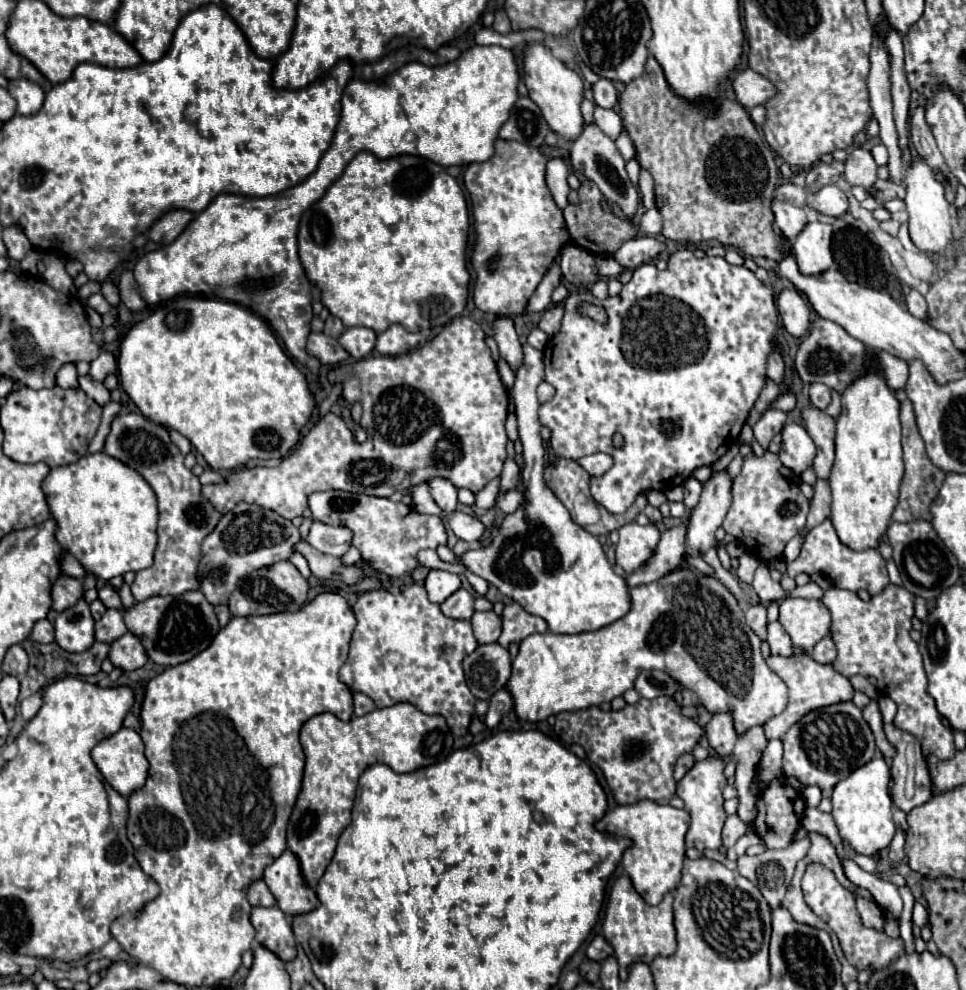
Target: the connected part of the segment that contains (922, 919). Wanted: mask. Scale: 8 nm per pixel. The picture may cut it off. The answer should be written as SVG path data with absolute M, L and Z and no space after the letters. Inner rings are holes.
M915 901L913 906L912 922L916 926L926 926L928 924L928 912L926 912L926 908L918 901Z

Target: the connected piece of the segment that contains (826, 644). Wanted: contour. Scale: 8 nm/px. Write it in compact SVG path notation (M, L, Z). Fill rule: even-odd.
M824 636L814 648L812 648L812 658L820 664L832 664L832 660L836 658L836 646L832 636Z

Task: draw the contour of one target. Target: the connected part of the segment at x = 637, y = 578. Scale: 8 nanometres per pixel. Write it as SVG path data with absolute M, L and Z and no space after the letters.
M676 526L676 528L670 528L668 532L662 532L660 542L654 548L654 554L644 562L642 568L626 576L628 588L650 584L658 580L660 576L676 570L684 562L684 552L686 552L684 540L686 540L684 526Z

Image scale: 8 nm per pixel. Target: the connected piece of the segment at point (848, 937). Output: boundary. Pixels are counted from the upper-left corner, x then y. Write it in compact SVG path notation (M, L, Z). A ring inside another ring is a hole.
M810 864L804 878L802 878L802 888L804 888L804 896L806 896L806 904L822 918L830 924L830 928L838 934L840 946L846 954L846 958L850 960L850 964L854 964L858 970L870 966L872 970L882 968L884 964L890 964L892 960L896 960L896 956L904 954L904 942L892 940L888 938L884 932L876 932L872 928L864 928L860 924L860 916L856 912L856 902L854 896L838 884L838 880L834 878L834 874L830 870L826 870L820 864Z

